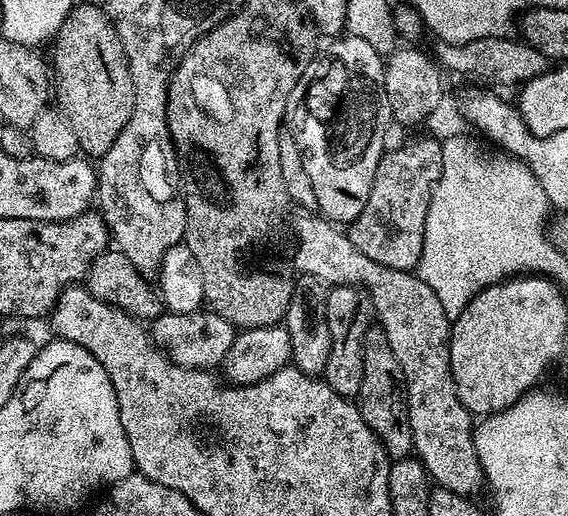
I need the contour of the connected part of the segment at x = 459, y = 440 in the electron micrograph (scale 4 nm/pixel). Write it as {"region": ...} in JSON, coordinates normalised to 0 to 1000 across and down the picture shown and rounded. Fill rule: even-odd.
{"region":[[[540,411],[526,430],[526,479],[519,484],[519,516],[526,531],[542,531],[560,539],[577,556],[630,554],[646,564],[653,579],[653,599],[664,628],[685,651],[685,671],[692,674],[692,690],[699,690],[699,705],[710,715],[710,736],[717,767],[717,812],[724,831],[724,862],[729,878],[752,909],[757,932],[768,944],[799,957],[836,961],[843,948],[852,948],[850,909],[836,866],[836,826],[829,797],[812,783],[805,767],[805,752],[794,719],[794,626],[783,597],[776,597],[776,581],[769,581],[769,566],[741,543],[736,529],[699,519],[678,519],[678,512],[664,512],[664,504],[650,504],[618,471],[616,459],[604,453],[595,436],[585,434],[567,419]]]}

